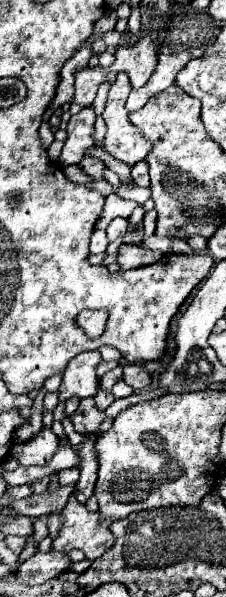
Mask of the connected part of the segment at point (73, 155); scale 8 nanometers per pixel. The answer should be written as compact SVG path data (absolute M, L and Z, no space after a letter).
M82 108L76 116L72 116L68 120L68 140L64 142L62 154L58 158L58 164L62 168L78 164L84 156L84 152L94 146L92 142L92 134L94 134L94 122L96 122L96 114L92 108Z

